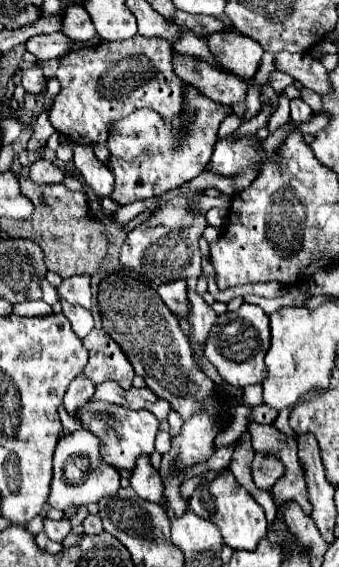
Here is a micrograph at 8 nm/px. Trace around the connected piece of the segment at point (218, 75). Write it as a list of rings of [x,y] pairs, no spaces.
[[[173,54],[175,74],[189,86],[201,90],[213,102],[221,102],[223,106],[233,106],[237,102],[245,102],[247,82],[235,78],[233,74],[225,74],[211,66],[209,62],[201,62],[195,58],[181,58]]]

